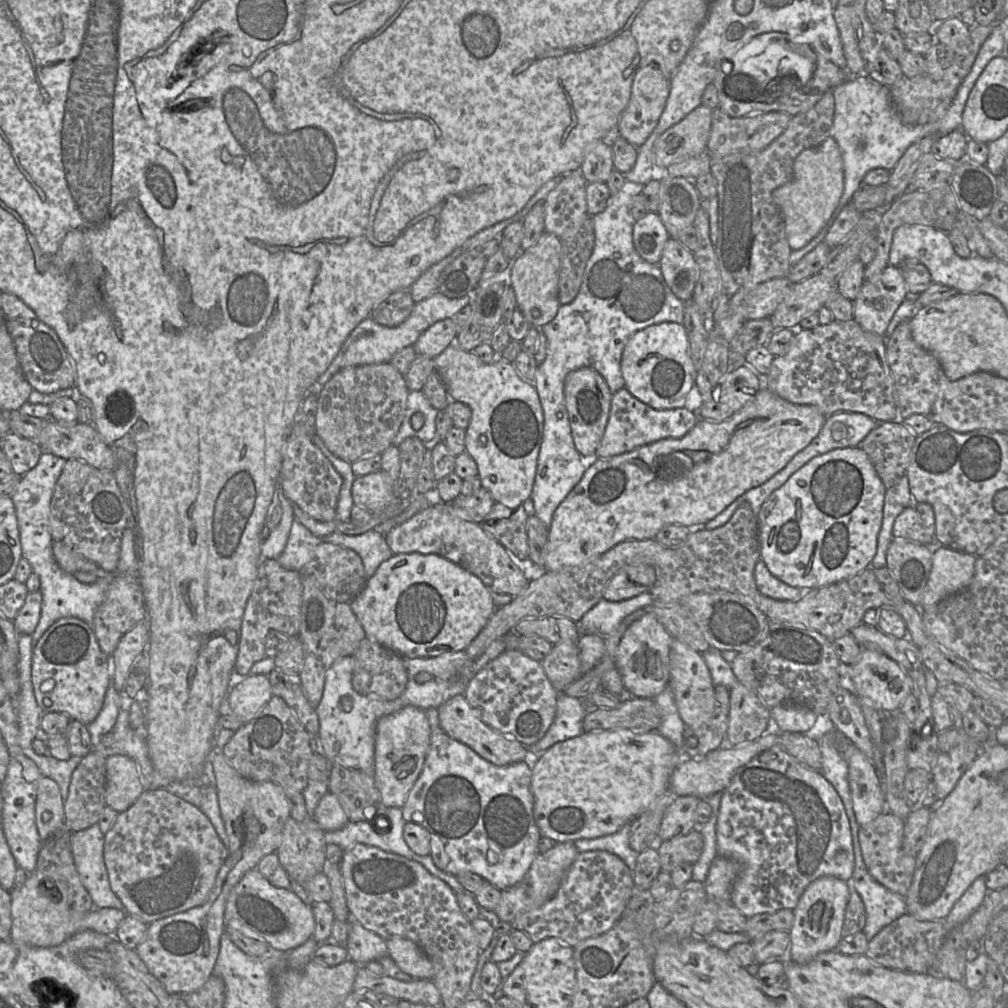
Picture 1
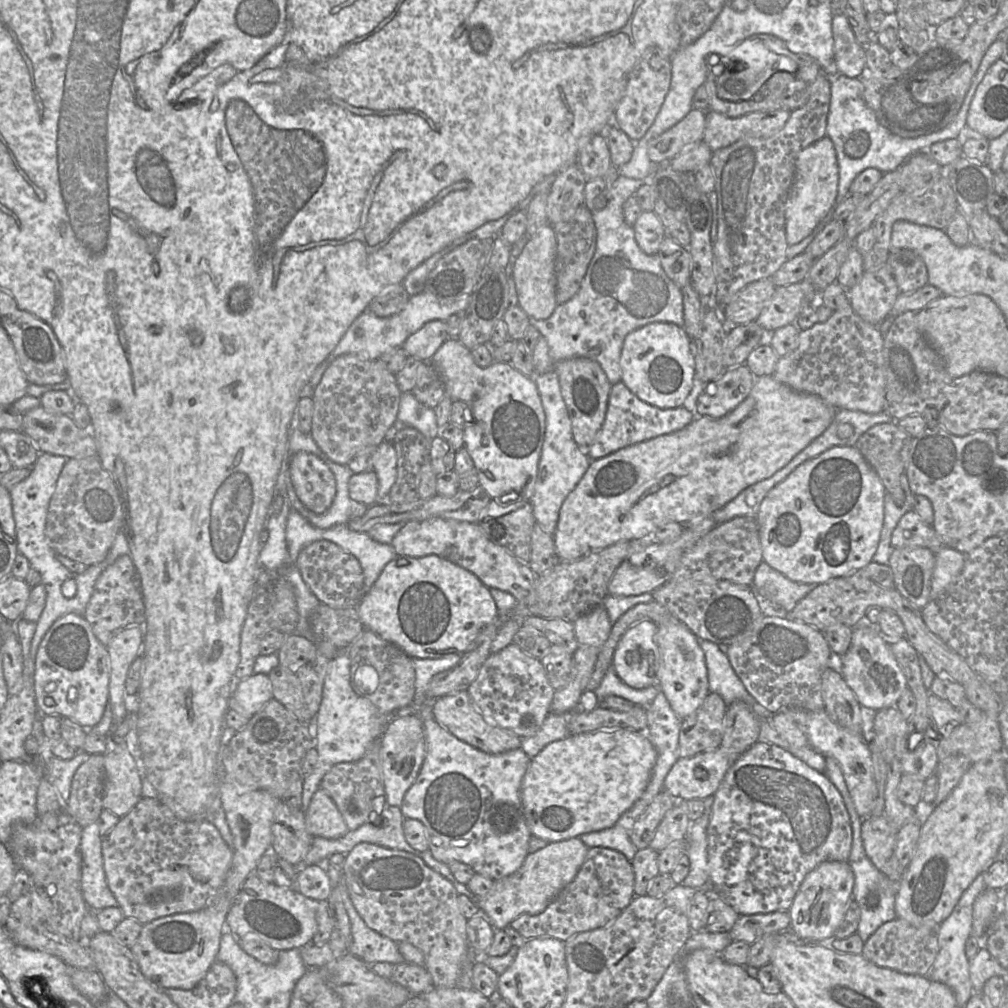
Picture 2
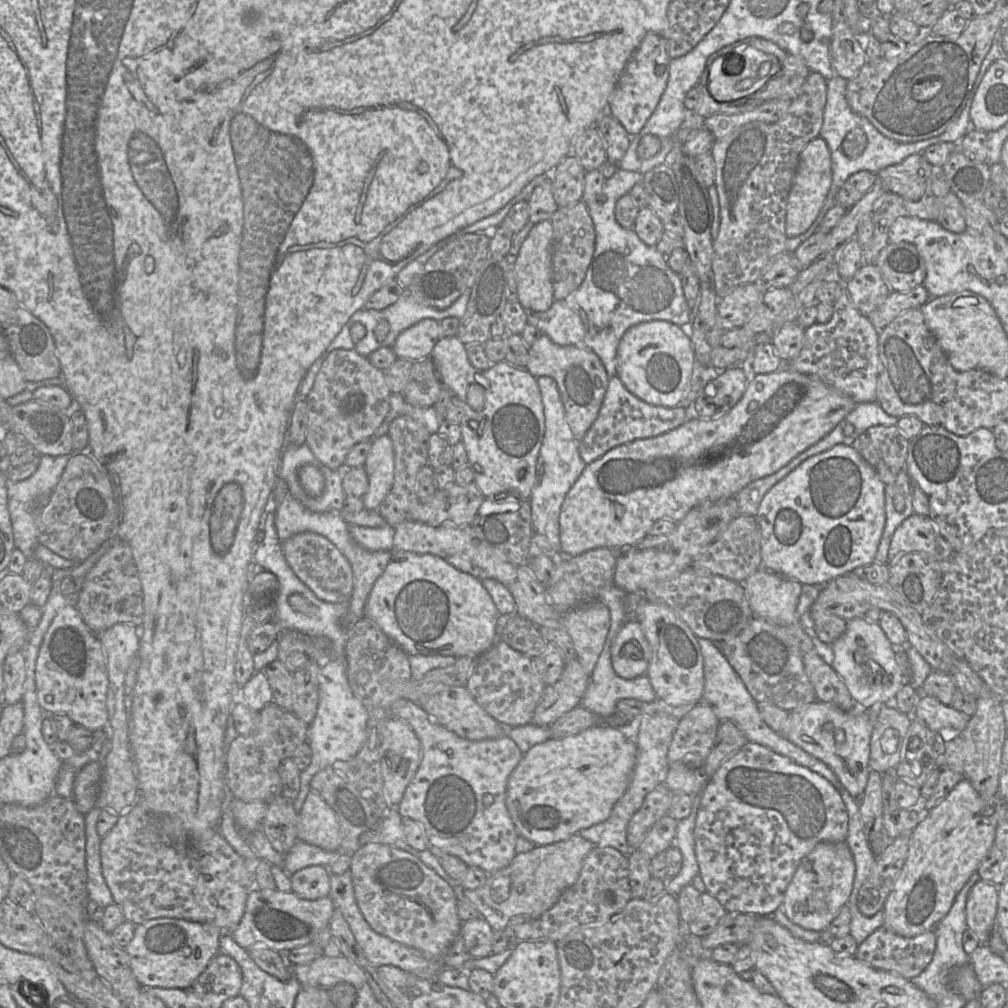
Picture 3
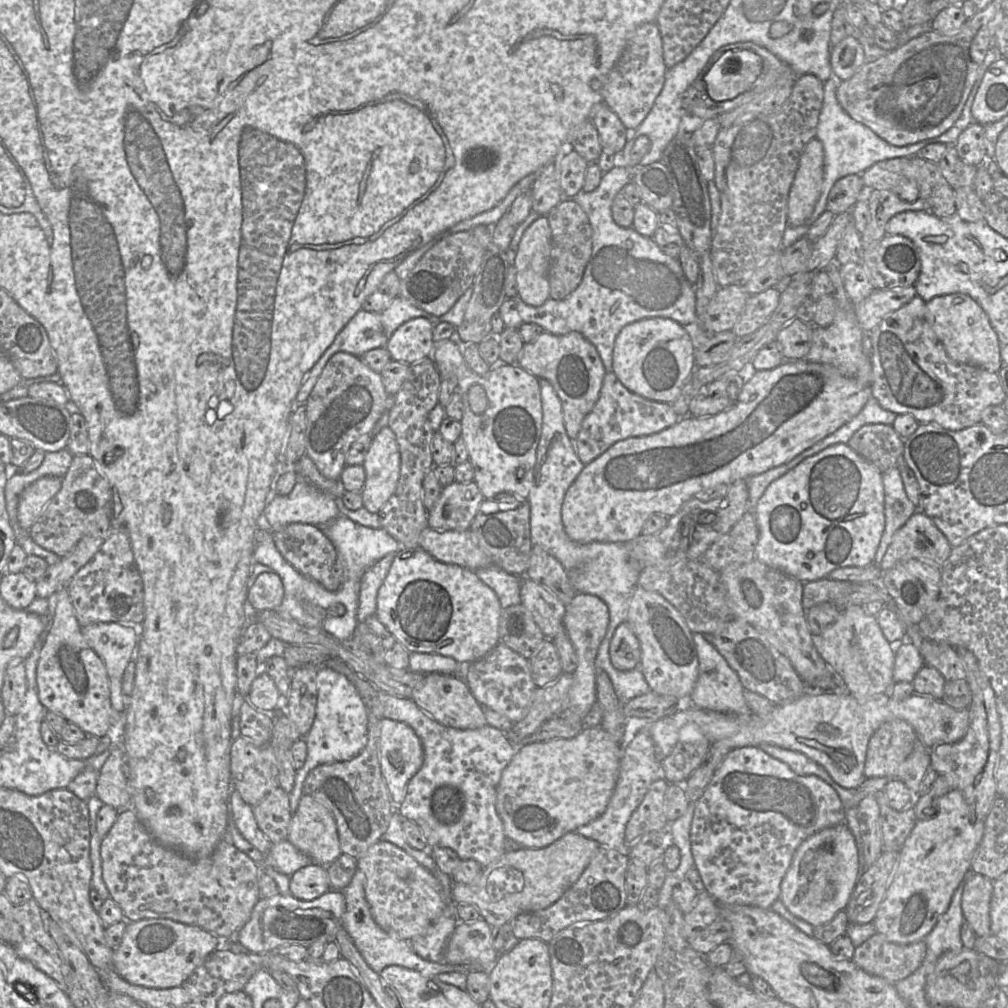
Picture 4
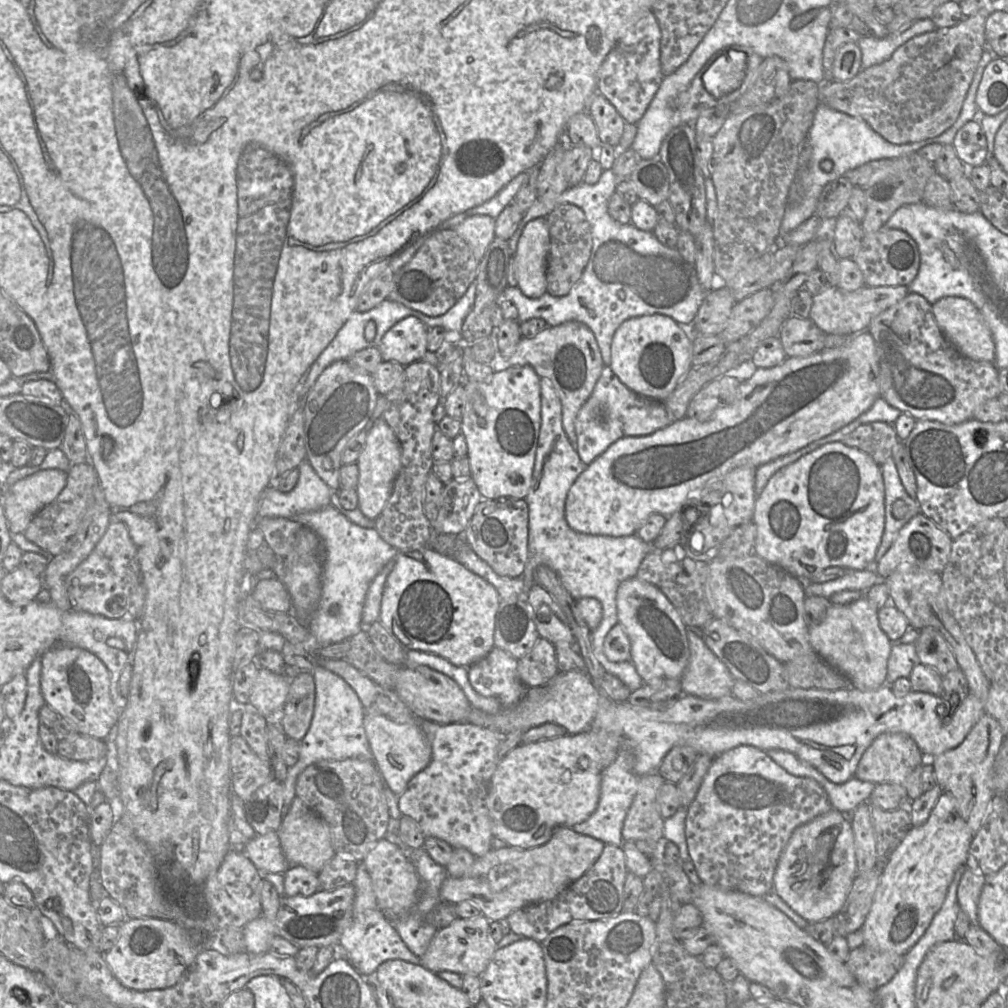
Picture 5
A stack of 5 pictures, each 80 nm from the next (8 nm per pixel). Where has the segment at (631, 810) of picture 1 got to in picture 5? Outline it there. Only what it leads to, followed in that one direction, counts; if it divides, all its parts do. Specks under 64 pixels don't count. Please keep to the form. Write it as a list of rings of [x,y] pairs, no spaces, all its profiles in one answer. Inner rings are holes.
[[[589,731],[534,743],[521,743],[501,758],[491,778],[487,807],[494,837],[504,840],[511,847],[533,848],[548,842],[555,828],[572,827],[585,821],[598,806],[602,771],[600,753],[594,747]],[[582,756],[590,760],[586,770],[578,764]]]

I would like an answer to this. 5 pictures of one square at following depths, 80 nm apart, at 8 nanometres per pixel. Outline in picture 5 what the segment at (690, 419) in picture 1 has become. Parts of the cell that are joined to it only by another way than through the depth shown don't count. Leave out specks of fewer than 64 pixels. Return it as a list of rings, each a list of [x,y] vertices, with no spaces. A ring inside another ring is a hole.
[[[610,366],[603,367],[595,387],[575,419],[576,451],[587,466],[621,438],[645,436],[671,424],[664,401],[640,396],[624,385]]]

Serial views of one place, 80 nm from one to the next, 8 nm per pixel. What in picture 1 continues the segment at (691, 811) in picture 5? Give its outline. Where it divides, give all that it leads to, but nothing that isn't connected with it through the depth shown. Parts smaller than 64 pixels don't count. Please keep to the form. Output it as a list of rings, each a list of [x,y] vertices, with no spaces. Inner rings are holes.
[[[782,747],[758,754],[737,770],[722,794],[716,844],[717,855],[740,864],[730,903],[747,918],[781,909],[794,910],[811,882],[823,876],[849,882],[854,870],[851,828],[841,797],[820,771],[805,766]]]

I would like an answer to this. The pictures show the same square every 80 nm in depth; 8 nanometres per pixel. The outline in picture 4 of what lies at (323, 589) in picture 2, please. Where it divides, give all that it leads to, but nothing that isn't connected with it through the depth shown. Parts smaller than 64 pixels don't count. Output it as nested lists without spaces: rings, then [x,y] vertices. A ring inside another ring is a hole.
[[[291,523],[273,531],[276,548],[300,574],[321,584],[329,591],[338,590],[344,581],[344,570],[333,543],[317,526]]]

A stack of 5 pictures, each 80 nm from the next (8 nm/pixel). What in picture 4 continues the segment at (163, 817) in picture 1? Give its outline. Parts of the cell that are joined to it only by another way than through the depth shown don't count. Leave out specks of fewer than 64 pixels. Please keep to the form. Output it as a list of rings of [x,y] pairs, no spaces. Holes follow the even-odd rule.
[[[131,807],[119,811],[116,822],[101,841],[102,877],[110,897],[123,911],[124,920],[170,919],[199,927],[221,939],[234,938],[249,921],[260,899],[259,875],[262,868],[236,848],[228,837],[204,858],[191,858],[161,845],[149,833]]]

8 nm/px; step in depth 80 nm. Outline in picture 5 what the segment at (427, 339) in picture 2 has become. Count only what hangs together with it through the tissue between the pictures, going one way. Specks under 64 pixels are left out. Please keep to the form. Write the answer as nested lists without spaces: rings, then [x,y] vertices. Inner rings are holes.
[[[407,316],[382,337],[378,346],[383,361],[407,366],[421,360],[427,350],[427,327],[419,318]]]

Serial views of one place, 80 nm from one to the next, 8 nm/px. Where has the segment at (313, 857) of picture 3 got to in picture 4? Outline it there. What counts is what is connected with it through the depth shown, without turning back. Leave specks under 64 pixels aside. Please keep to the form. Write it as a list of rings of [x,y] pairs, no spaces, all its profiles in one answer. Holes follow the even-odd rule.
[[[289,841],[272,844],[269,852],[264,856],[265,866],[271,866],[287,876],[291,876],[297,870],[311,863],[311,859]]]

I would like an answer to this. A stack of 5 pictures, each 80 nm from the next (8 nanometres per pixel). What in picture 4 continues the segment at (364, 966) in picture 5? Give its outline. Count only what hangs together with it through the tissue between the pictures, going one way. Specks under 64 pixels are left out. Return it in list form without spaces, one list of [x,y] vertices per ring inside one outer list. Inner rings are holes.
[[[356,868],[351,882],[340,890],[345,898],[345,912],[342,916],[342,927],[353,940],[359,953],[368,964],[368,966],[376,973],[381,972],[385,967],[398,965],[404,968],[419,972],[422,976],[434,978],[439,973],[444,972],[460,972],[469,973],[477,971],[479,967],[468,967],[465,964],[447,964],[427,961],[417,955],[409,941],[397,937],[395,934],[390,934],[379,927],[374,921],[369,904],[365,898],[365,875],[362,871]]]

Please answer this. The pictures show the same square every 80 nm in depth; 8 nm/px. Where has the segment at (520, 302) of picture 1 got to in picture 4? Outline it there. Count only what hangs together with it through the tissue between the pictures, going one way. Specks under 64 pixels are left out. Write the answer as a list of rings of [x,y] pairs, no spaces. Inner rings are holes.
[[[540,216],[524,232],[514,263],[518,296],[527,305],[539,307],[550,298],[551,248],[547,216]]]

